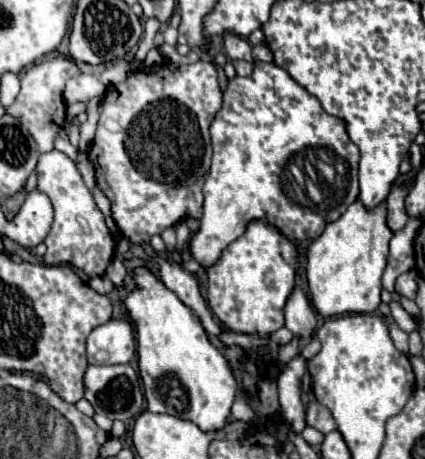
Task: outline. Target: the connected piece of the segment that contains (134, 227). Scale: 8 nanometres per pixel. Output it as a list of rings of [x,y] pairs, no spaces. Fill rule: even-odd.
[[[197,61],[191,65],[163,63],[157,69],[131,71],[123,83],[107,87],[103,111],[97,123],[97,143],[93,139],[87,155],[95,167],[97,185],[111,199],[113,219],[131,243],[149,243],[149,239],[159,235],[165,227],[171,227],[187,217],[201,217],[201,187],[211,165],[209,125],[219,107],[221,89],[217,83],[215,65],[209,61]]]

